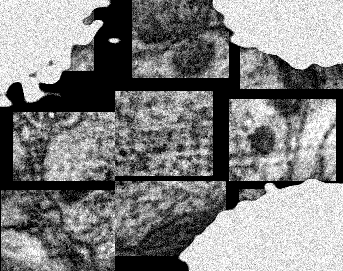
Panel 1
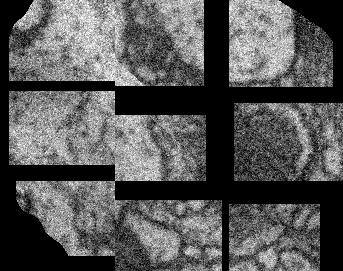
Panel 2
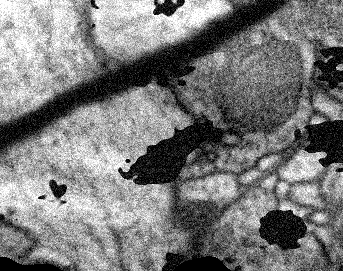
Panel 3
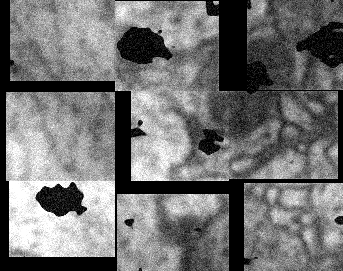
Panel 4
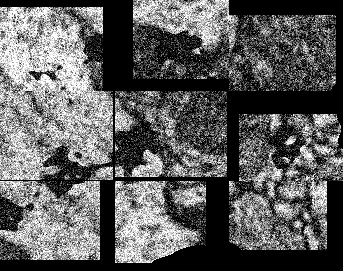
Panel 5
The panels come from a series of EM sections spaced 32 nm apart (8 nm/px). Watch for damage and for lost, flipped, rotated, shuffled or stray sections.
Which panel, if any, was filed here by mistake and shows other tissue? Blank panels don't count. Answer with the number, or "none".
1

